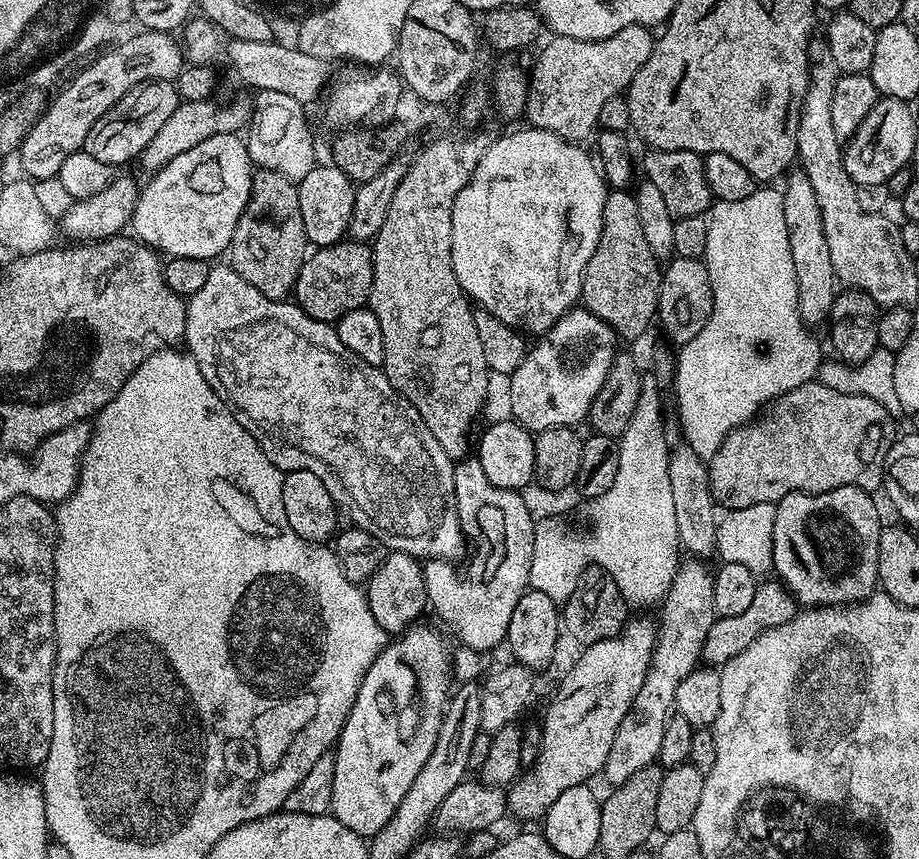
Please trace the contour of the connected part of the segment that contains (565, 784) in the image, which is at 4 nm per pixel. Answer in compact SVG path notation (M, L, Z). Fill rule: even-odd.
M629 619L615 640L590 644L581 651L584 653L565 674L564 681L560 684L560 693L553 698L552 705L544 716L544 733L538 736L535 764L507 789L508 812L511 815L539 821L554 798L558 798L558 794L570 790L570 786L588 784L591 776L599 777L603 773L606 758L610 758L610 746L614 746L614 734L618 734L618 726L622 726L622 718L626 718L626 714L632 709L634 698L638 698L638 690L642 690L642 682L646 682L646 674L650 670L658 633L657 621L652 620Z

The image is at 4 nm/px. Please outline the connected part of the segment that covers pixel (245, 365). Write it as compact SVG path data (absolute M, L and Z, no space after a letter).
M230 266L209 267L208 277L206 283L202 285L202 290L198 290L198 294L194 294L187 301L187 305L188 313L183 339L187 351L194 358L194 362L198 362L198 370L202 370L202 378L206 378L208 385L236 413L238 422L259 442L264 453L270 458L270 462L274 462L274 466L278 466L280 471L285 474L294 470L310 470L314 474L318 474L318 478L322 478L322 482L336 499L337 505L343 511L345 508L352 515L351 523L357 528L366 530L374 538L378 538L378 542L382 542L385 549L405 552L421 561L459 561L459 556L464 552L466 537L460 525L456 505L454 461L446 454L446 450L442 450L442 446L438 446L438 438L434 438L434 434L430 434L430 426L426 426L422 414L418 410L414 410L414 406L400 395L400 391L389 382L388 376L377 365L362 362L362 358L358 358L358 354L346 350L346 346L342 346L342 338L338 338L335 327L329 321L310 318L295 302L266 298L266 294L254 290L254 286L250 286L246 282L246 278L242 278Z

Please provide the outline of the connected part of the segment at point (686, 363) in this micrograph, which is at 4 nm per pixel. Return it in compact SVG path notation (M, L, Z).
M760 186L754 194L750 194L750 198L742 198L739 202L722 202L716 200L713 203L710 211L707 213L706 219L708 221L708 229L706 230L706 250L703 254L704 265L706 270L710 274L710 286L712 287L712 313L710 318L706 322L706 326L702 326L702 330L698 330L698 334L694 334L694 338L690 338L690 342L686 342L680 349L680 357L677 355L674 360L674 385L676 384L676 408L680 411L680 428L684 431L682 436L683 443L689 444L694 450L694 454L703 456L705 458L711 458L717 450L722 446L724 439L730 435L734 429L741 428L744 424L749 423L763 409L765 406L772 403L773 400L777 400L782 394L786 394L790 390L794 390L798 386L815 381L822 365L822 357L820 358L820 348L816 345L816 340L811 336L809 329L804 323L804 319L800 317L800 306L798 304L798 278L794 274L794 262L790 258L790 238L788 237L788 231L786 230L786 214L784 213L784 193L779 187L776 186Z

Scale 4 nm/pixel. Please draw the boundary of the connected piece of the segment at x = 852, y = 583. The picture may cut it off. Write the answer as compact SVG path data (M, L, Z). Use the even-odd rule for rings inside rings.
M842 486L838 490L829 492L791 492L786 494L776 505L776 517L774 518L773 530L773 564L775 575L781 584L788 589L788 593L796 599L797 605L810 608L834 608L846 604L858 604L867 600L873 592L877 591L880 575L878 574L878 542L880 541L880 512L876 509L873 497L869 493L854 486Z

